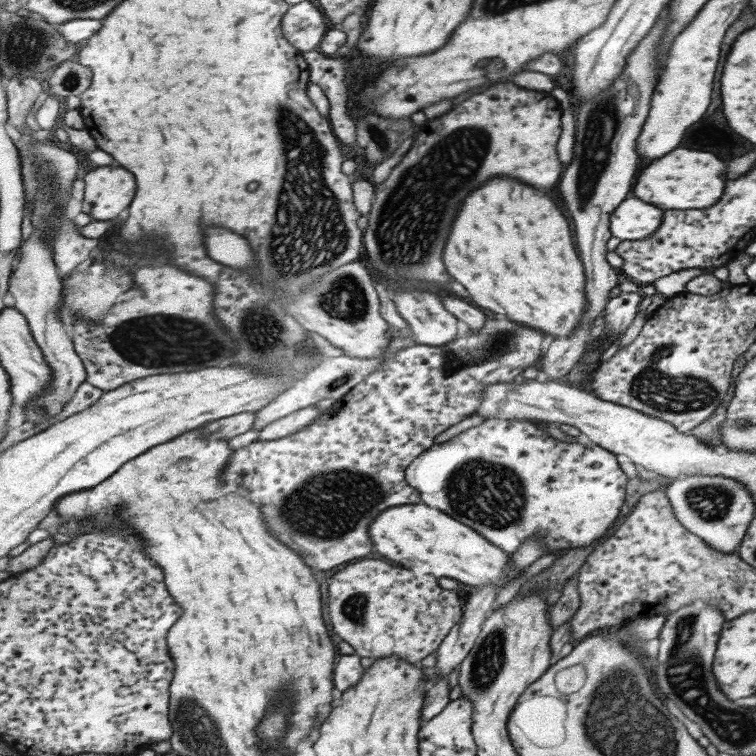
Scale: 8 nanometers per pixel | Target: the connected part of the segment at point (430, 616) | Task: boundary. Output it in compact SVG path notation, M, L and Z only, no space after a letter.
M383 560L351 562L329 579L328 607L335 635L363 658L397 656L418 664L438 651L445 637L463 619L457 590L443 590L431 574L415 574Z

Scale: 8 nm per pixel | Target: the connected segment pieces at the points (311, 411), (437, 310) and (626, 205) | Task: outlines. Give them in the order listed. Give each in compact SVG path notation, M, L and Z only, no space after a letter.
M315 405L308 406L285 416L285 418L271 422L269 426L259 432L258 438L261 441L268 441L295 434L305 429L305 427L309 427L323 412L325 411L319 410Z
M396 290L394 296L401 316L412 328L417 344L445 346L457 338L459 319L445 308L437 292L423 290Z
M625 200L612 215L613 237L623 241L649 239L661 224L661 210L641 200Z

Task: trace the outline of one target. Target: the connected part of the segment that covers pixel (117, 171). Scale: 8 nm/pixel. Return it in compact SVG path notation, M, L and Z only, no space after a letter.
M103 166L87 174L87 194L85 194L85 208L83 212L91 214L93 220L113 220L117 218L123 210L127 210L135 198L137 192L137 182L135 176L125 170L125 168L115 168L115 166Z

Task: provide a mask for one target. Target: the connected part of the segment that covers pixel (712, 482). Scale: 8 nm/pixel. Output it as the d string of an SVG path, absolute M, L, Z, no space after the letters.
M689 476L683 480L672 479L662 486L673 512L689 532L721 554L734 554L747 530L747 525L755 516L753 500L749 492L735 480L721 476Z

